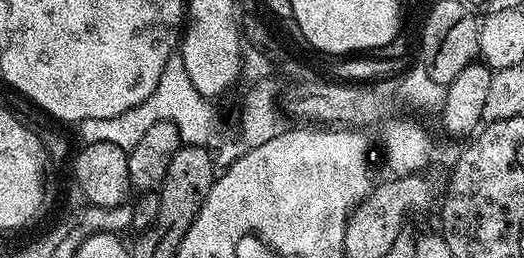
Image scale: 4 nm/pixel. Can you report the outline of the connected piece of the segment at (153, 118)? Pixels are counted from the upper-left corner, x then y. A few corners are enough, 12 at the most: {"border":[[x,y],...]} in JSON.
{"border":[[181,52],[148,99],[112,119],[84,119],[88,145],[129,151],[167,121],[182,145],[218,155],[230,129],[184,71]]}

